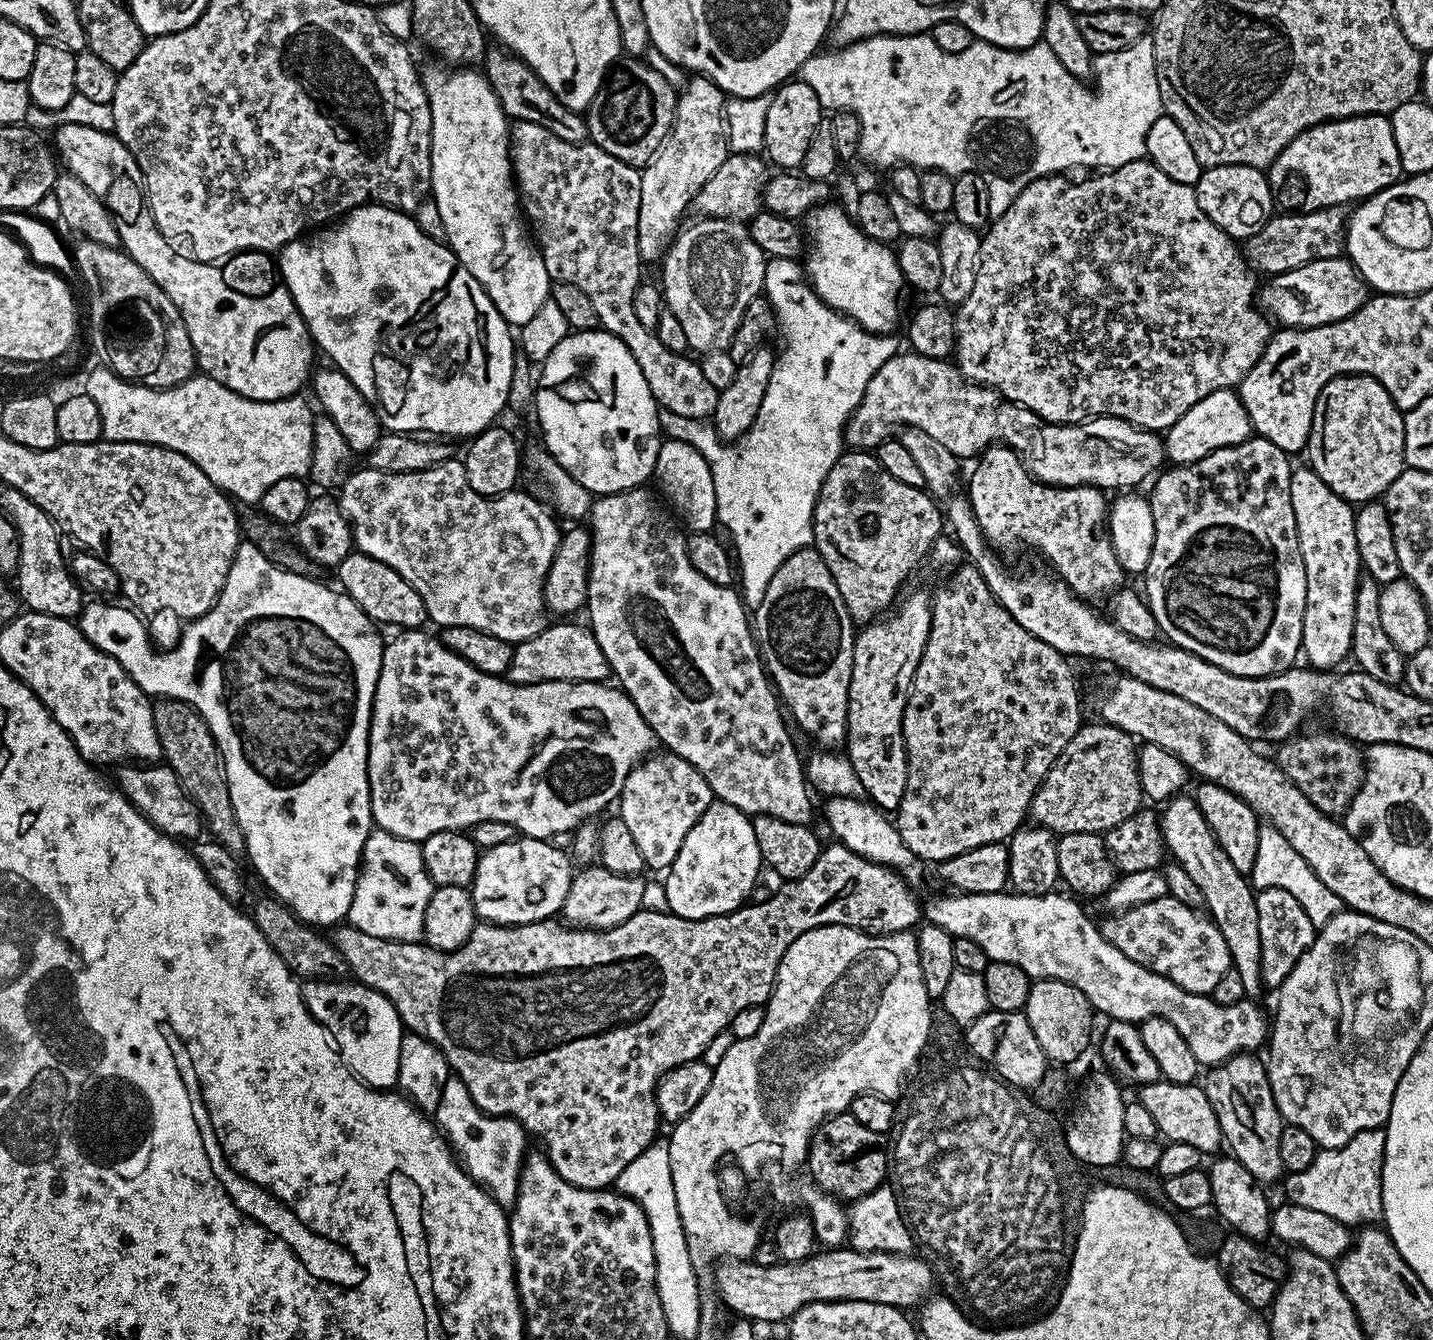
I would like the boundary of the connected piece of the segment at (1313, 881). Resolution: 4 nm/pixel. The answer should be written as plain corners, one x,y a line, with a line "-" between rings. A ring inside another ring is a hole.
1265,823
1258,834
1258,858
1254,858
1254,866
1250,873
1250,883
1253,889
1277,888
1286,890
1298,898
1302,910
1306,910
1306,918
1314,925
1322,925
1330,922
1342,911
1342,905
1338,894
1332,894
1330,889
1319,880
1318,874
1306,866
1306,858
1282,838
1282,834
1272,824

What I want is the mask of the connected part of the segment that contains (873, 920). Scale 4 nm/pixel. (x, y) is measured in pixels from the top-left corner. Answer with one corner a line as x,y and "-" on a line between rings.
832,842
829,848
828,845
821,847
814,866
810,866
810,870
802,874
802,878
779,886
781,888
777,887
766,902
748,902
743,908
729,912
726,916
711,916
705,920
683,920
681,916
675,916
667,910
641,910
626,918
626,922
603,930
569,926
556,918
529,924
480,922
470,938
466,938
466,942
462,942
462,946
458,946
458,950
453,952
439,952
426,942
387,940
351,926
340,926
344,928
337,930
334,943
342,958
346,958
351,975
359,983
382,993
392,1003
400,1016
401,1024
409,1033
429,1040
442,1050
449,1069
464,1083
466,1090
470,1090
470,1098
474,1098
483,1112
490,1116
510,1116
513,1120
519,1120
529,1137
537,1136
544,1143
543,1151
554,1170
575,1188
608,1188
615,1185
618,1174
622,1174
622,1170
626,1170
626,1166
630,1166
630,1162
634,1162
634,1158
638,1158
638,1154
646,1151
657,1139
656,1131
662,1127
662,1121
656,1101
656,1085
670,1070
691,1060
701,1059
706,1046
710,1046
716,1035
729,1027
740,1010
767,1005
772,988
776,985
776,971
782,962
782,954
786,954
794,938
806,934
806,930
831,924
850,926
857,928
859,932
873,934
906,932
915,929
922,920
922,904
921,901
916,901
916,896
912,893
913,885
909,881
894,869
887,868
885,864
870,862
839,842

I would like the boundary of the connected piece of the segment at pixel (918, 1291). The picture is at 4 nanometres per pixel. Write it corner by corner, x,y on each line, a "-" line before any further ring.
832,1246
797,1264
758,1265
748,1260
724,1260
719,1268
719,1299
723,1303
725,1300
737,1317
753,1322
765,1320
768,1324
791,1321
798,1310
819,1300
857,1300
909,1310
923,1305
933,1295
933,1269
915,1260
912,1254
899,1252
857,1252
851,1246

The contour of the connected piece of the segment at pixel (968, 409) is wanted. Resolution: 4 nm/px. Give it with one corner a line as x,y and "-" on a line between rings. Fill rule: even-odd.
911,350
903,352
888,357
878,374
870,378
866,394
862,394
862,402
858,402
851,409
848,423
844,425
844,442
849,449
875,450
901,426
917,428
925,434
930,434
930,438
942,442
942,446
946,446
946,450
950,450
950,454
957,458
976,458
993,446
1010,448
1020,457
1021,464
1035,480
1052,484
1055,488
1132,490
1135,489
1132,488
1135,484
1142,483
1148,475
1151,477
1161,467
1160,463
1165,463
1163,439
1157,433
1147,432
1144,428
1126,422
1120,416
1094,416
1081,424
1051,424
1030,409
1015,404
1013,400
1007,400
1002,393
984,384
973,384
965,380
959,368
947,359
926,358

